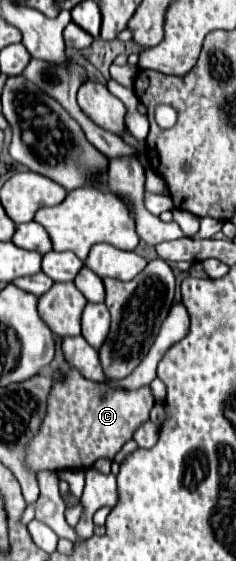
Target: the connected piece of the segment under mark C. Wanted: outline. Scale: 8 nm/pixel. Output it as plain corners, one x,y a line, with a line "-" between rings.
72,365
62,369
62,377
54,379
48,395
48,409
40,423
40,431
30,439
26,449
26,467
32,473
56,469
88,469
96,459
114,455
132,439
136,427
148,421
154,405
152,389
114,389
104,383
84,379

